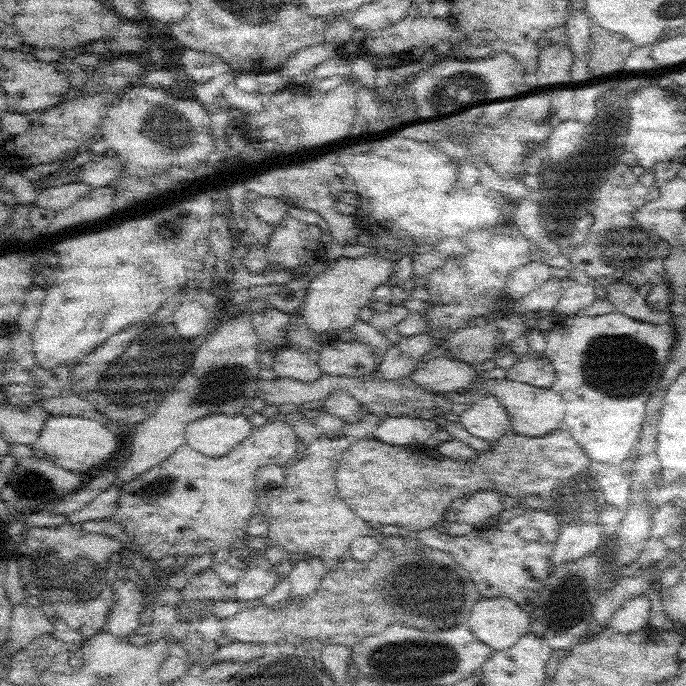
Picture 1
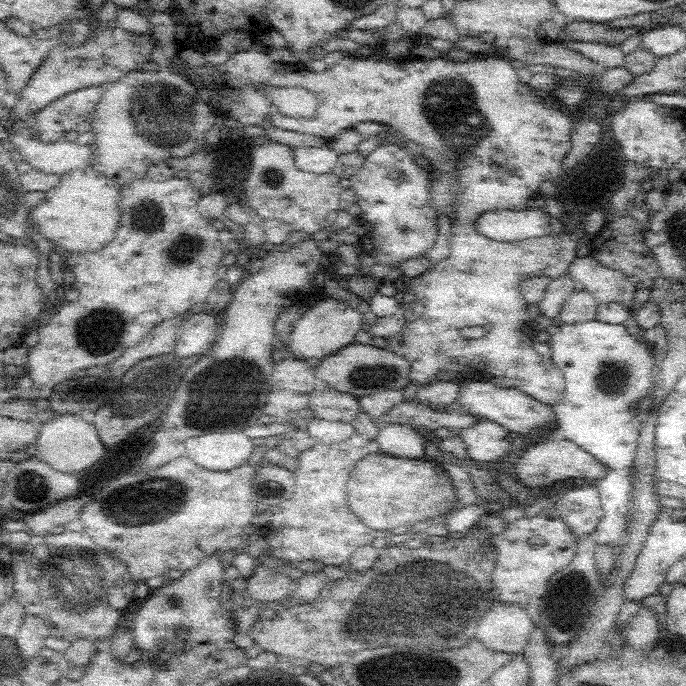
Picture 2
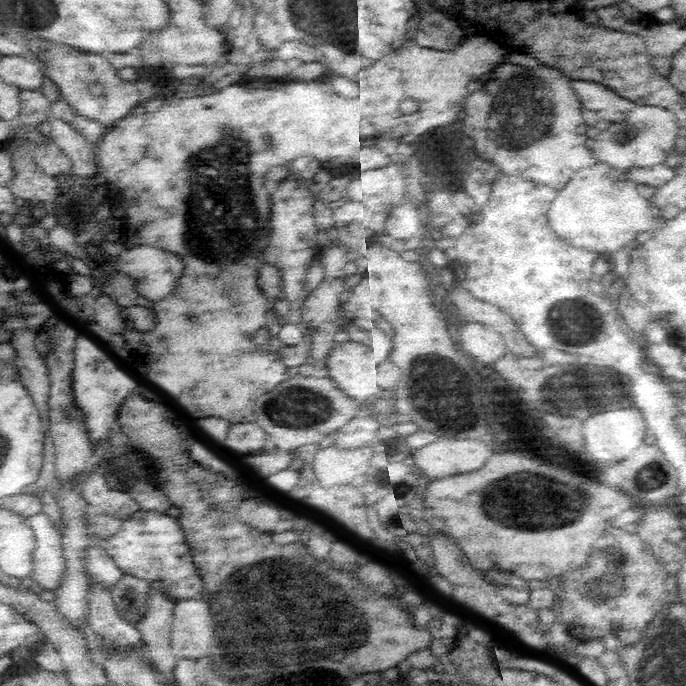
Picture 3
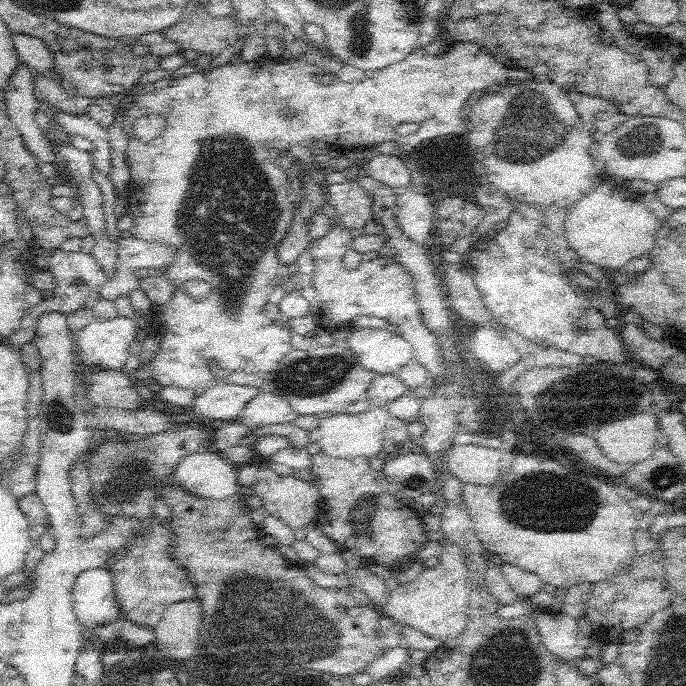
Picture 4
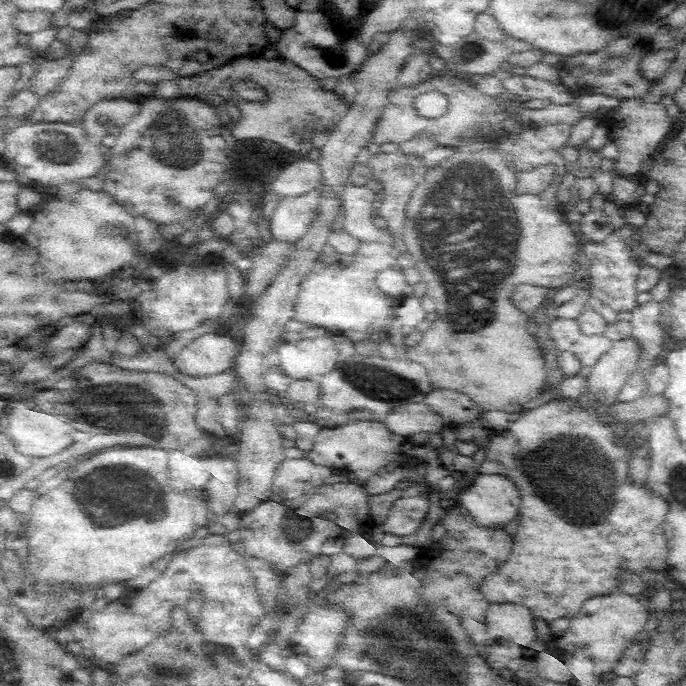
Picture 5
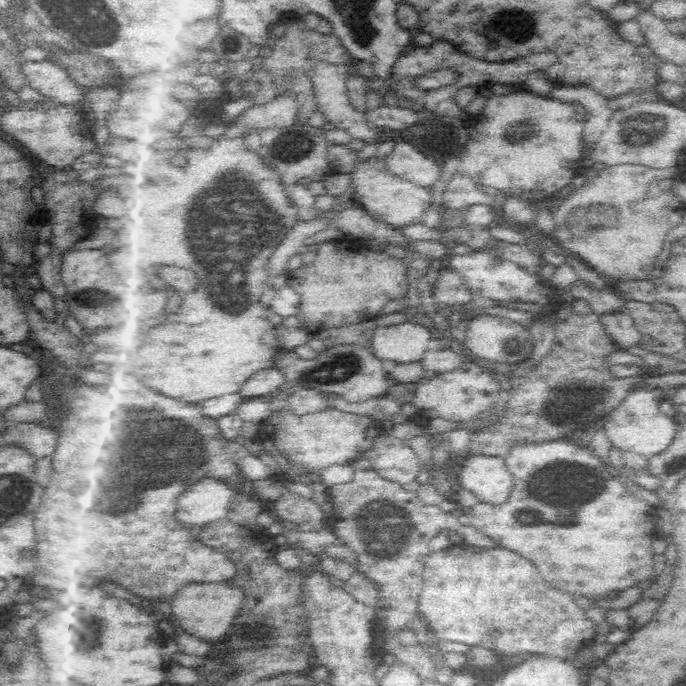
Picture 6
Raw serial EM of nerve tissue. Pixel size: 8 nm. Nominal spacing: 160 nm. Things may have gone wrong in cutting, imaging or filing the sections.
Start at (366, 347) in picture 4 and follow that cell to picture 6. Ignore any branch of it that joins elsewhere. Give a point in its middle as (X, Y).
(403, 343)

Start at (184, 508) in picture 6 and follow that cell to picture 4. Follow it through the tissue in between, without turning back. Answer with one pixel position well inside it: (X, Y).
(211, 477)

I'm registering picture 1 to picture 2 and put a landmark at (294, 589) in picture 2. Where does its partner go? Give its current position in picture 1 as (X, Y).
(292, 582)

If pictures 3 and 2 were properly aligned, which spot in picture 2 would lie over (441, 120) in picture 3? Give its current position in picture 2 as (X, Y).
(237, 129)

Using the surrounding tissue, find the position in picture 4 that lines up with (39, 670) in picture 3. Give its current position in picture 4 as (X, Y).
(27, 668)

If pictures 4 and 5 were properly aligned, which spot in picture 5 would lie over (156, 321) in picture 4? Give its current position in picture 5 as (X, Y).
(541, 327)

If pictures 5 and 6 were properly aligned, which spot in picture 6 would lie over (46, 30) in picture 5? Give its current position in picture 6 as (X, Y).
(653, 14)

